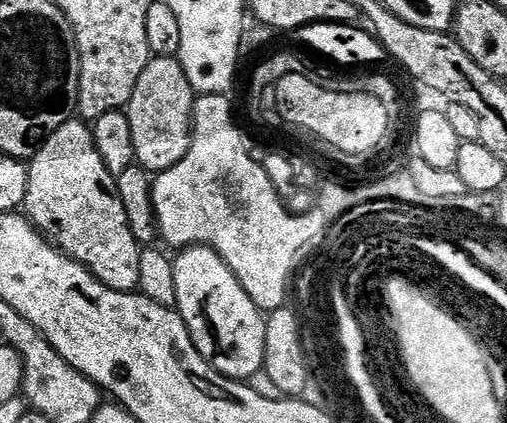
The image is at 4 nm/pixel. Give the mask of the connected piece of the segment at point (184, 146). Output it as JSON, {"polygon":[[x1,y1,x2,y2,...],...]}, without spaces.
{"polygon":[[152,56,145,71,141,71,141,79,133,87,133,99,129,99,125,110,129,127,133,127,135,159,141,168,158,175,185,159,191,146,196,100,197,94,179,60]]}

